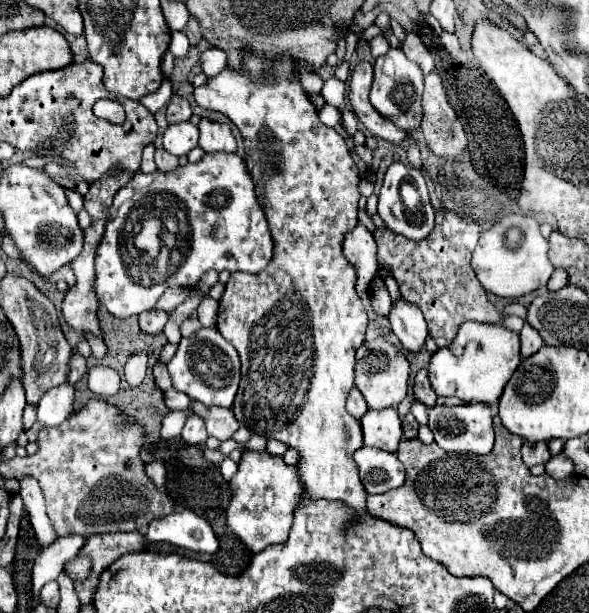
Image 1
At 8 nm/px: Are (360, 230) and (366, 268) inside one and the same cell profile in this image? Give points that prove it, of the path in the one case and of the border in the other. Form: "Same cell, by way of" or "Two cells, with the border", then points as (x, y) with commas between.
Same cell, by way of (364, 247)

